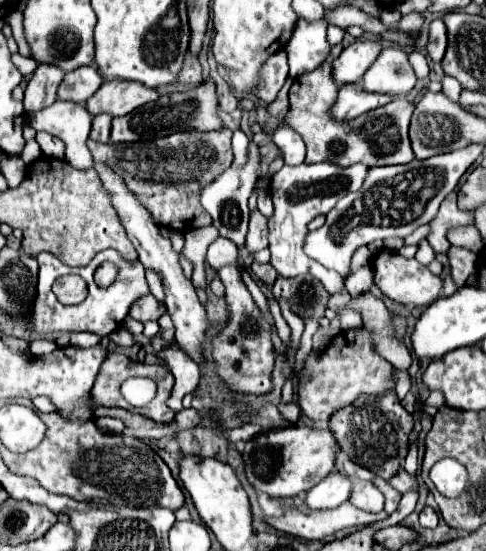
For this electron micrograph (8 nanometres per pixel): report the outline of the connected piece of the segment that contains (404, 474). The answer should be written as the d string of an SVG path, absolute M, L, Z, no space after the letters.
M404 467L400 469L400 473L398 473L396 477L390 479L390 485L392 485L394 489L398 489L400 493L406 493L406 491L410 491L410 489L418 491L418 479L416 479L416 475L410 475Z

